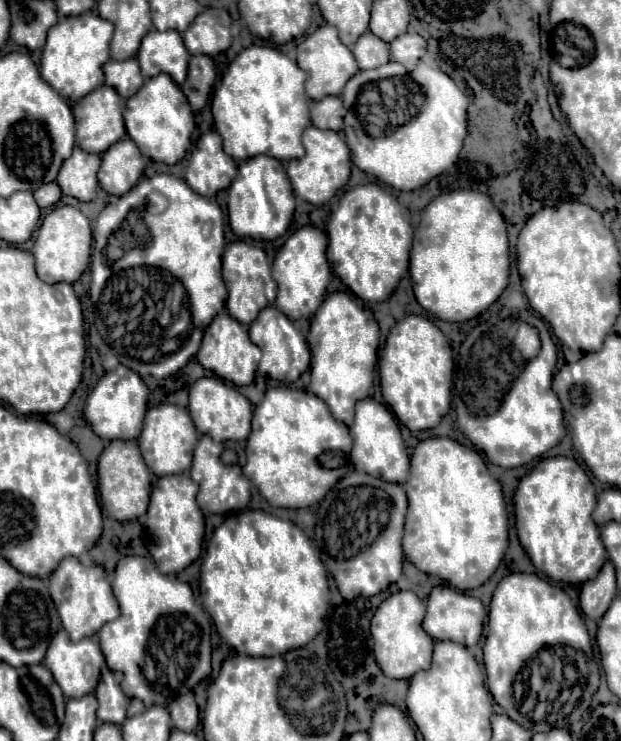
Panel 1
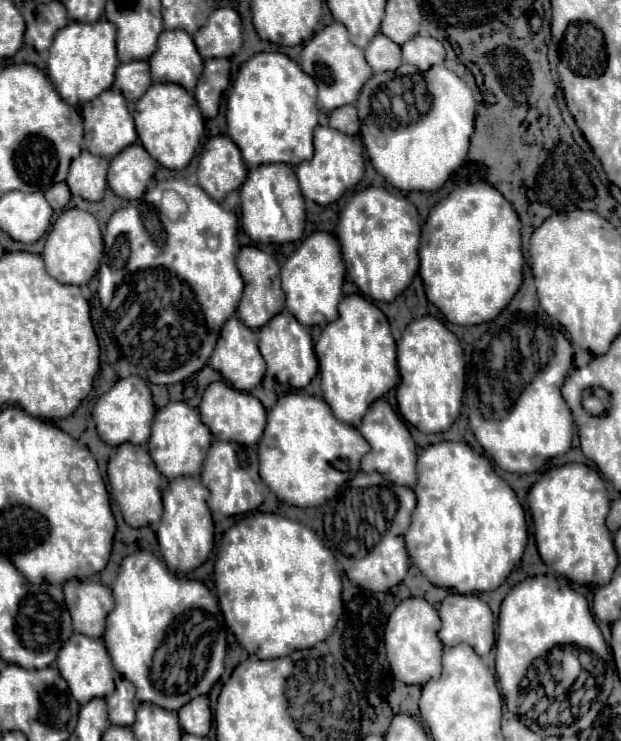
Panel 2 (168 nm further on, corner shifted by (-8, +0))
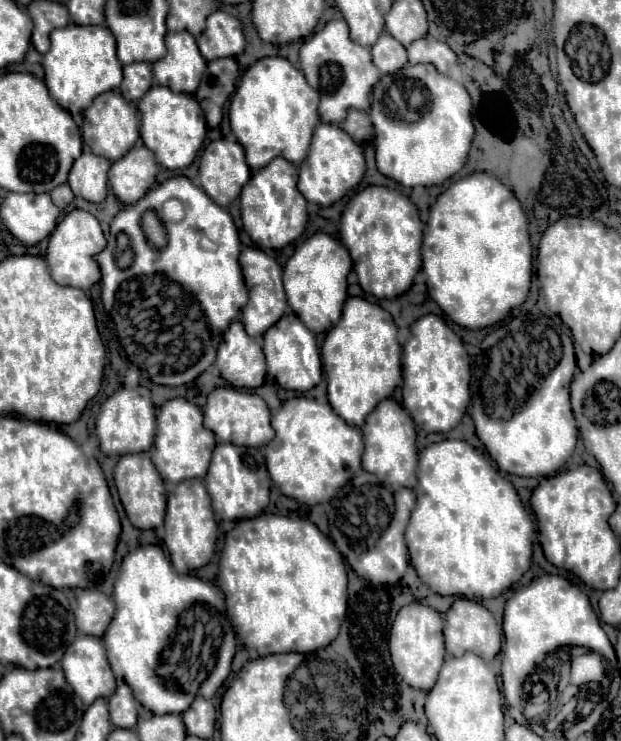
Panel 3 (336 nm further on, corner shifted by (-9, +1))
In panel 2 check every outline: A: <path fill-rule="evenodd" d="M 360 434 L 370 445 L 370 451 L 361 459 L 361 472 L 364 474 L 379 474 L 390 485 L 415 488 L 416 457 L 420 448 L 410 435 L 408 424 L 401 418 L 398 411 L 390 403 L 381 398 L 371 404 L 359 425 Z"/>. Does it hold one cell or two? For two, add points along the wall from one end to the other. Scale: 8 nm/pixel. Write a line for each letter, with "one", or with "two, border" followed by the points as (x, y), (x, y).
A: one

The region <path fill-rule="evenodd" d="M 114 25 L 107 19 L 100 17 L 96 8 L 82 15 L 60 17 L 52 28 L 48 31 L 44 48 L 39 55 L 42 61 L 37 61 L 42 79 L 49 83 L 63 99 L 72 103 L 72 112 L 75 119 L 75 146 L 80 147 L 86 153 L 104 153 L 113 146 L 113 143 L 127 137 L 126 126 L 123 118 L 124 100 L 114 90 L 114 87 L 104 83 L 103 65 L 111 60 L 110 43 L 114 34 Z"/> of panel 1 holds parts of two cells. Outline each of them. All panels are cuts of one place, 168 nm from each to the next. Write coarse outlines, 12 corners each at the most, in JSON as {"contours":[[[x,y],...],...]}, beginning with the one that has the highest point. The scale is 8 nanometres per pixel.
{"contours":[[[96,8],[60,17],[37,61],[75,103],[103,85],[114,25]],[[118,91],[72,103],[75,146],[101,155],[127,137]]]}

